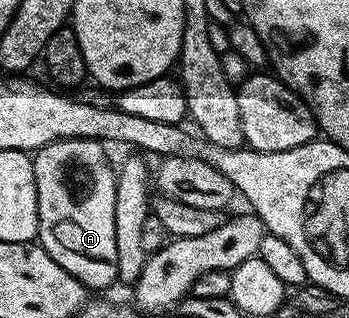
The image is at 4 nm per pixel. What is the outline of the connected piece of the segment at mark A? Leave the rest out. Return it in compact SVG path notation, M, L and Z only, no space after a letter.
M63 139L36 150L33 157L39 244L63 271L75 275L89 291L105 289L117 281L117 175L114 166L109 166L105 149L102 142L91 139Z

